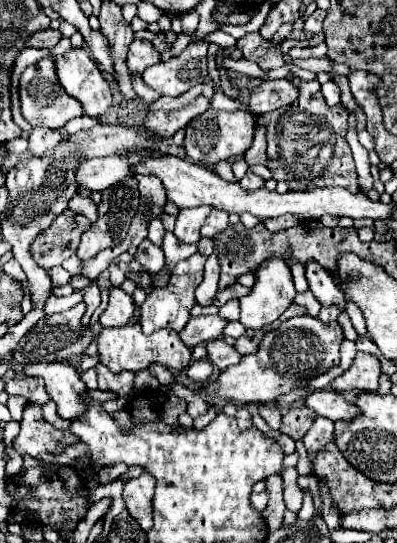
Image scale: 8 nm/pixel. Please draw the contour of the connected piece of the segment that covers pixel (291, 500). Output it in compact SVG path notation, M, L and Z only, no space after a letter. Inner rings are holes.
M286 468L282 478L284 478L284 502L286 502L286 508L292 510L294 514L298 514L300 508L302 508L304 490L298 486L298 472L296 472L296 468Z

